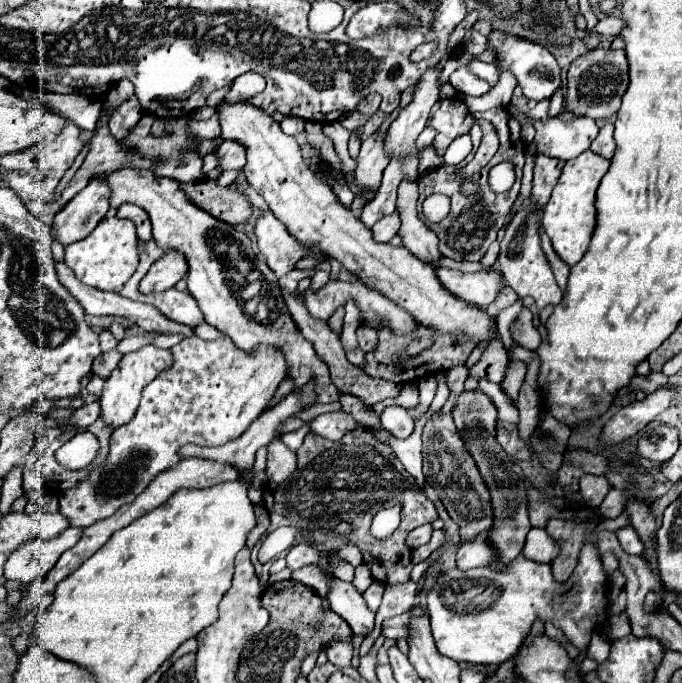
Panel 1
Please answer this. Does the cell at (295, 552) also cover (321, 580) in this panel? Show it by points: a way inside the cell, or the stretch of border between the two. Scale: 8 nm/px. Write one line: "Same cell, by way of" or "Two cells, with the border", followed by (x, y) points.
Two cells, with the border (293, 571), (302, 569), (305, 566), (318, 565), (325, 573), (330, 574)

